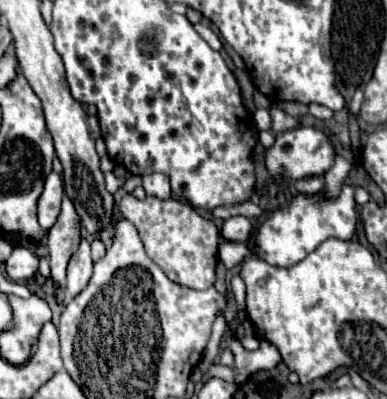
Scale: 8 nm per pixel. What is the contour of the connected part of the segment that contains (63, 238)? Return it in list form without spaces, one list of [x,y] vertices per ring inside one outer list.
[[[63,198],[61,216],[57,224],[47,232],[47,248],[49,248],[49,266],[51,266],[51,280],[55,288],[65,288],[65,268],[73,252],[81,242],[81,222],[71,204],[71,200]]]

